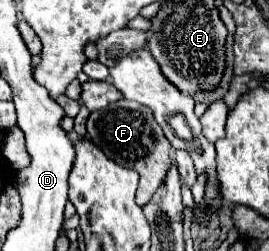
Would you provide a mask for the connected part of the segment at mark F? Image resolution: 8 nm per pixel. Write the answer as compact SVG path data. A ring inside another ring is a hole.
M122 98L104 110L92 112L86 126L90 138L104 150L106 156L110 156L112 160L116 160L126 168L140 172L140 188L136 192L136 204L144 206L152 198L156 188L164 182L166 172L172 164L172 146L168 144L160 124L156 124L148 106Z

